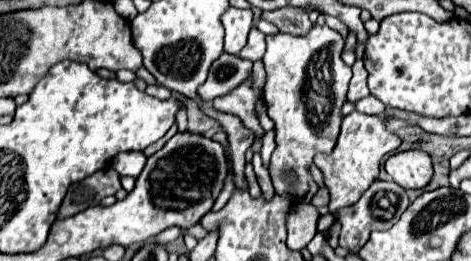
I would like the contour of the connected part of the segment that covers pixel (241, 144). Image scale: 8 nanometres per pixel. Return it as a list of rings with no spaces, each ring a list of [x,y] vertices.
[[[201,103],[201,109],[211,115],[213,119],[217,119],[221,123],[221,127],[227,131],[229,135],[229,153],[231,153],[231,165],[233,165],[233,175],[235,181],[239,181],[239,177],[243,175],[243,165],[246,164],[245,151],[253,145],[255,141],[255,133],[251,129],[247,129],[239,117],[235,115],[223,115],[223,113],[215,113],[211,107],[207,107],[205,103]]]

